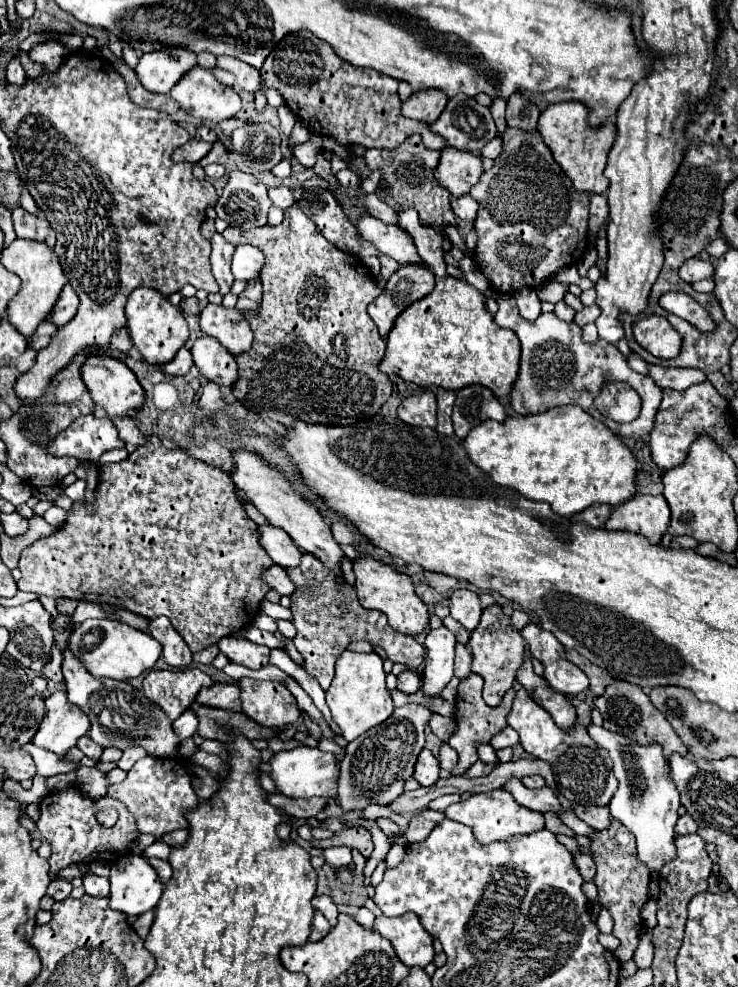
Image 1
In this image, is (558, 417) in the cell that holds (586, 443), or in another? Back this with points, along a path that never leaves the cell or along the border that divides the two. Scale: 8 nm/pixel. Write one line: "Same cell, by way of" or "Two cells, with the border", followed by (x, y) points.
Same cell, by way of (566, 436)

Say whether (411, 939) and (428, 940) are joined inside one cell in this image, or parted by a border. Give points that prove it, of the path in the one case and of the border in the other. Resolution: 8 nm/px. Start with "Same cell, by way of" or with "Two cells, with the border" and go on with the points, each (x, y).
Same cell, by way of (420, 936)

